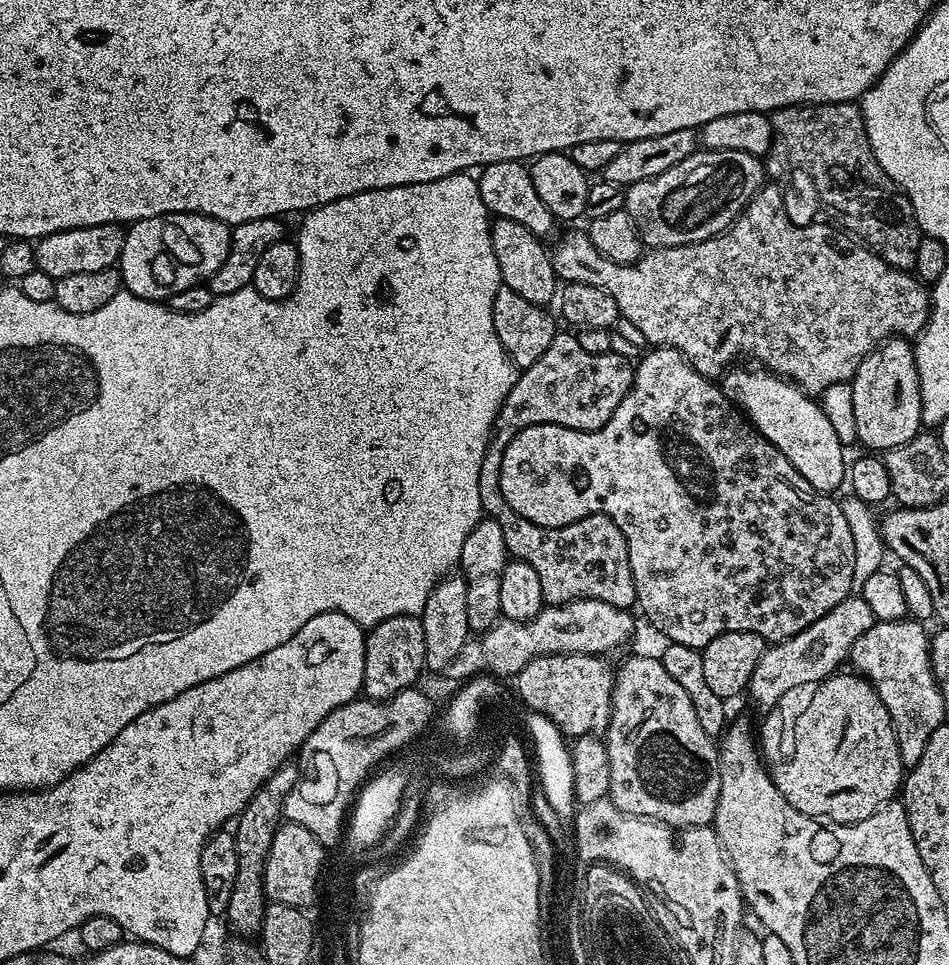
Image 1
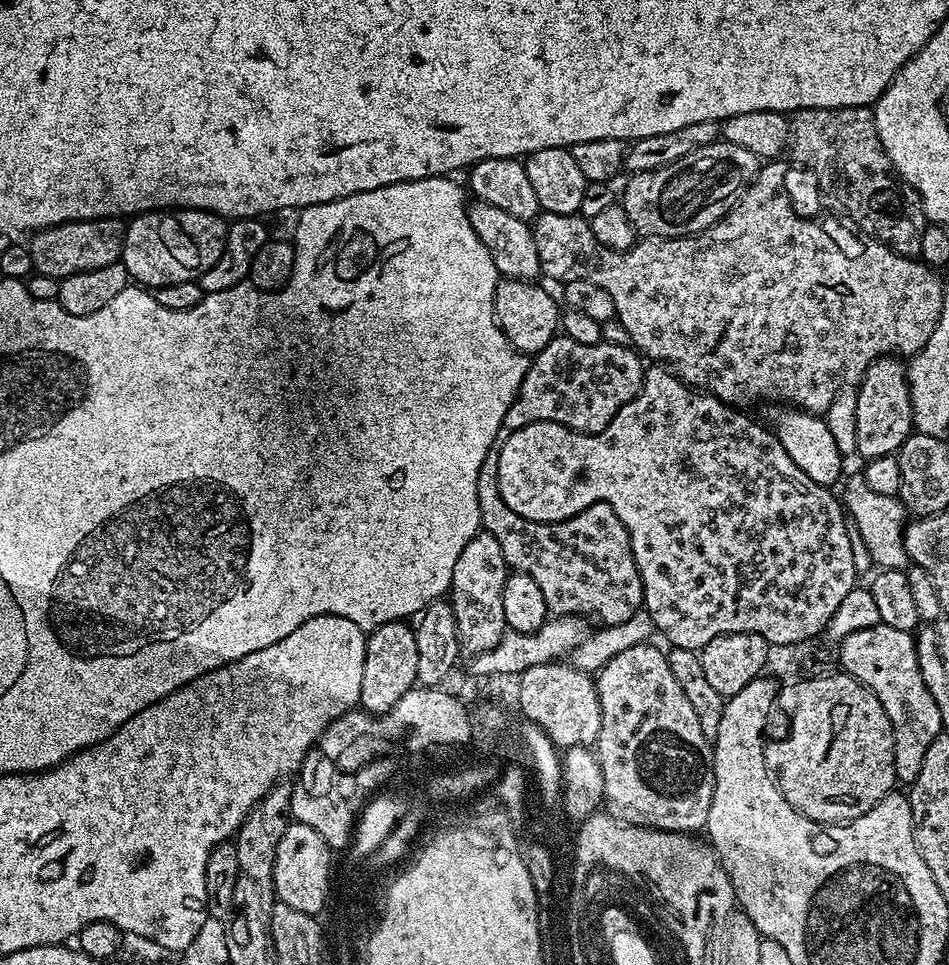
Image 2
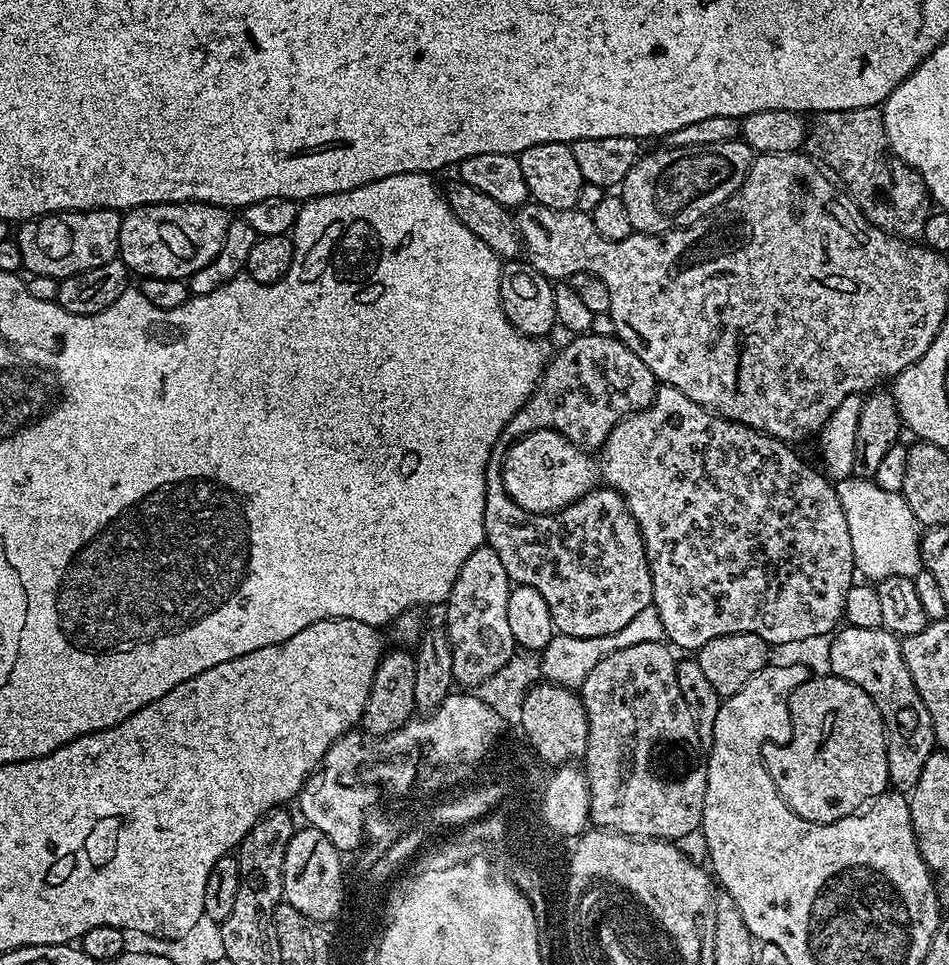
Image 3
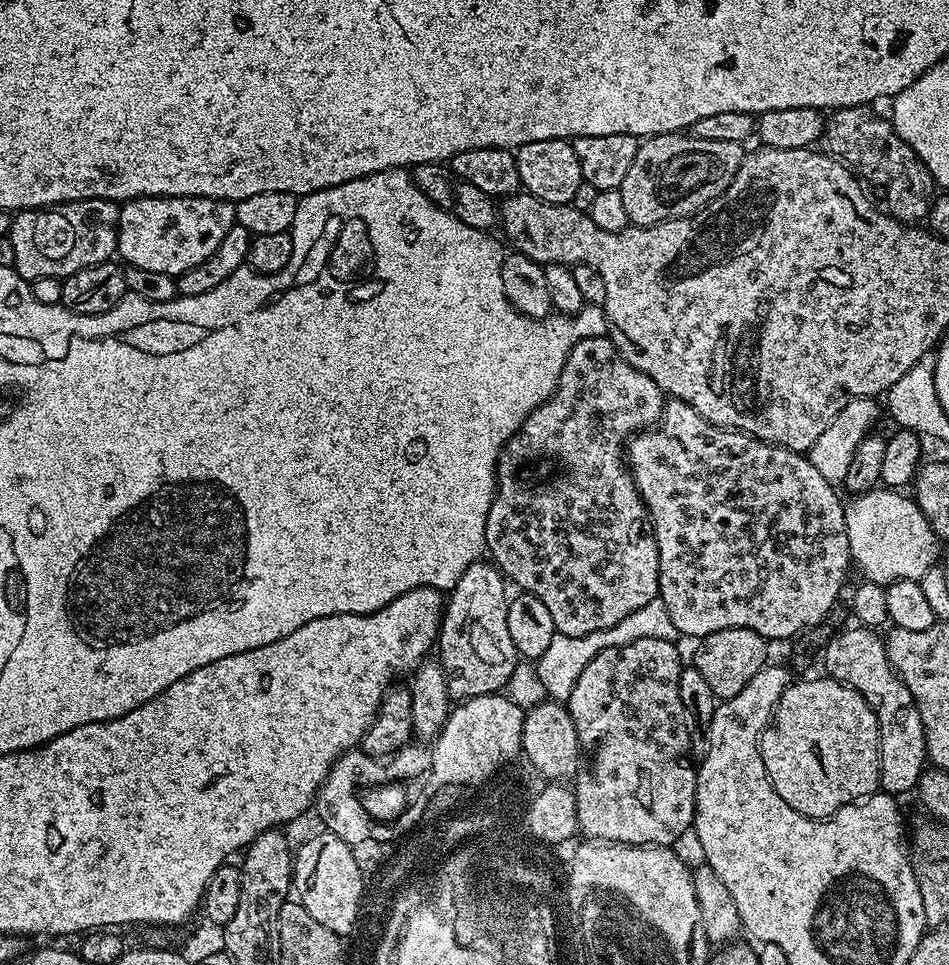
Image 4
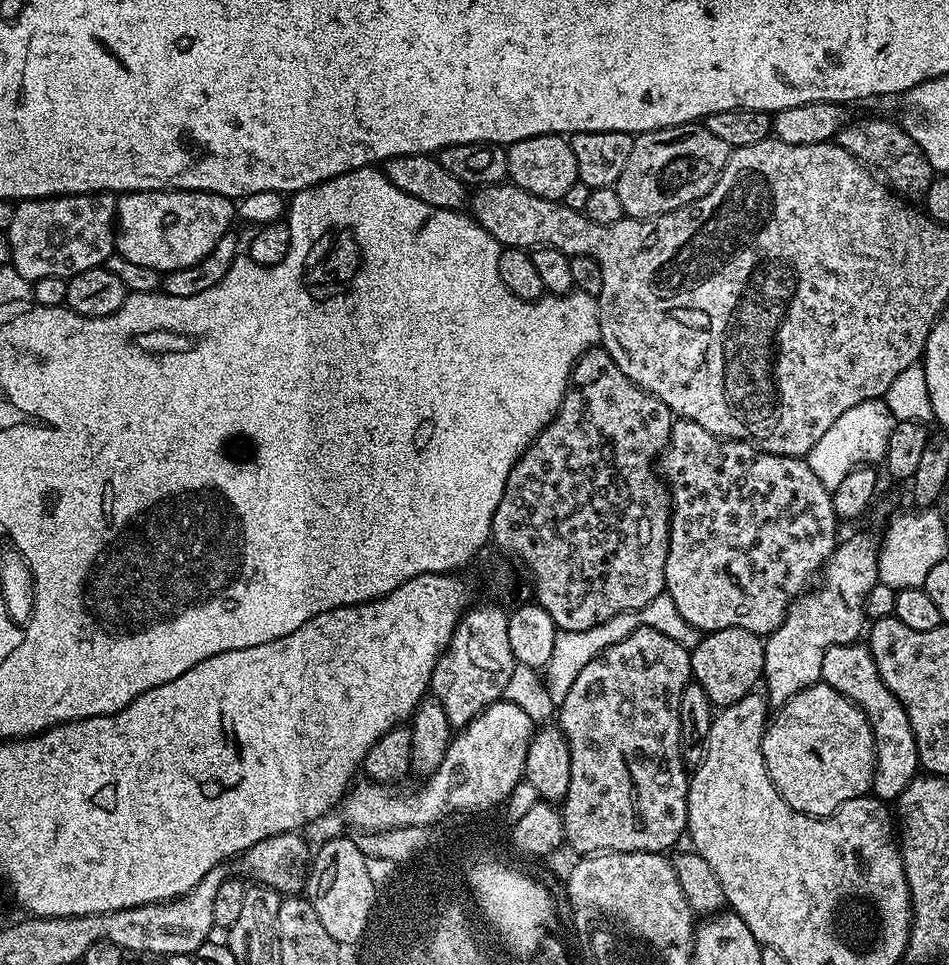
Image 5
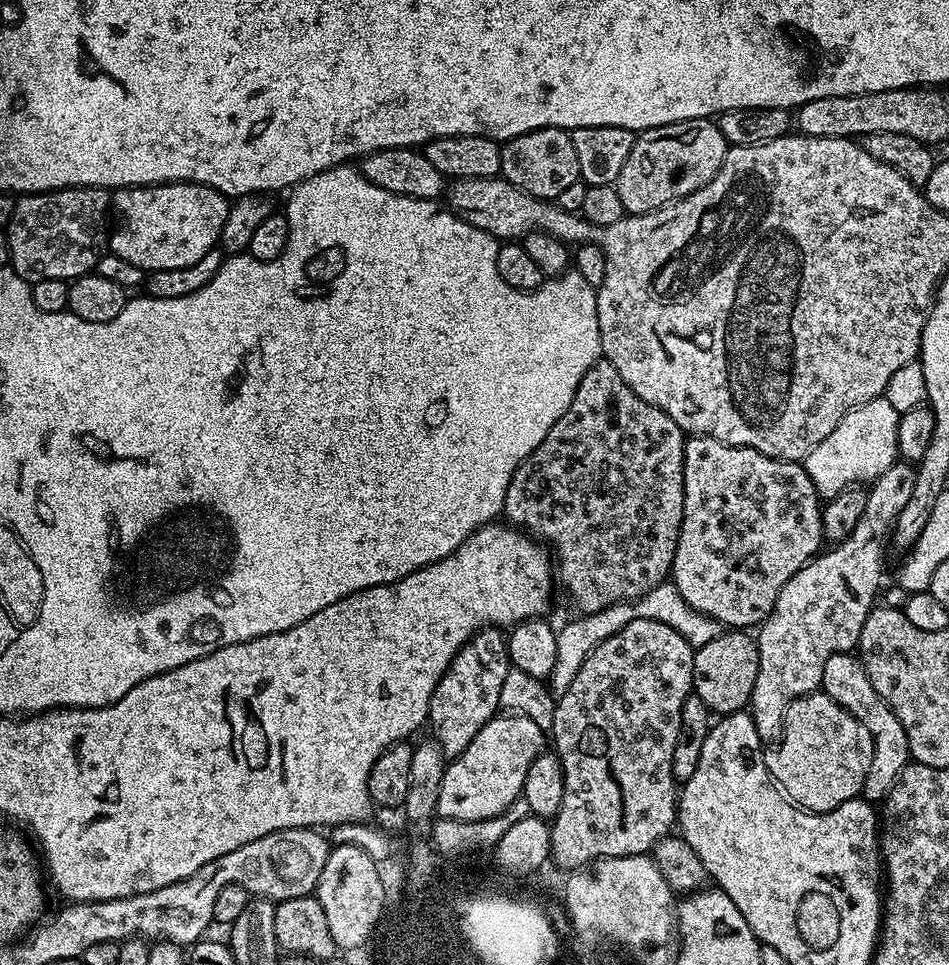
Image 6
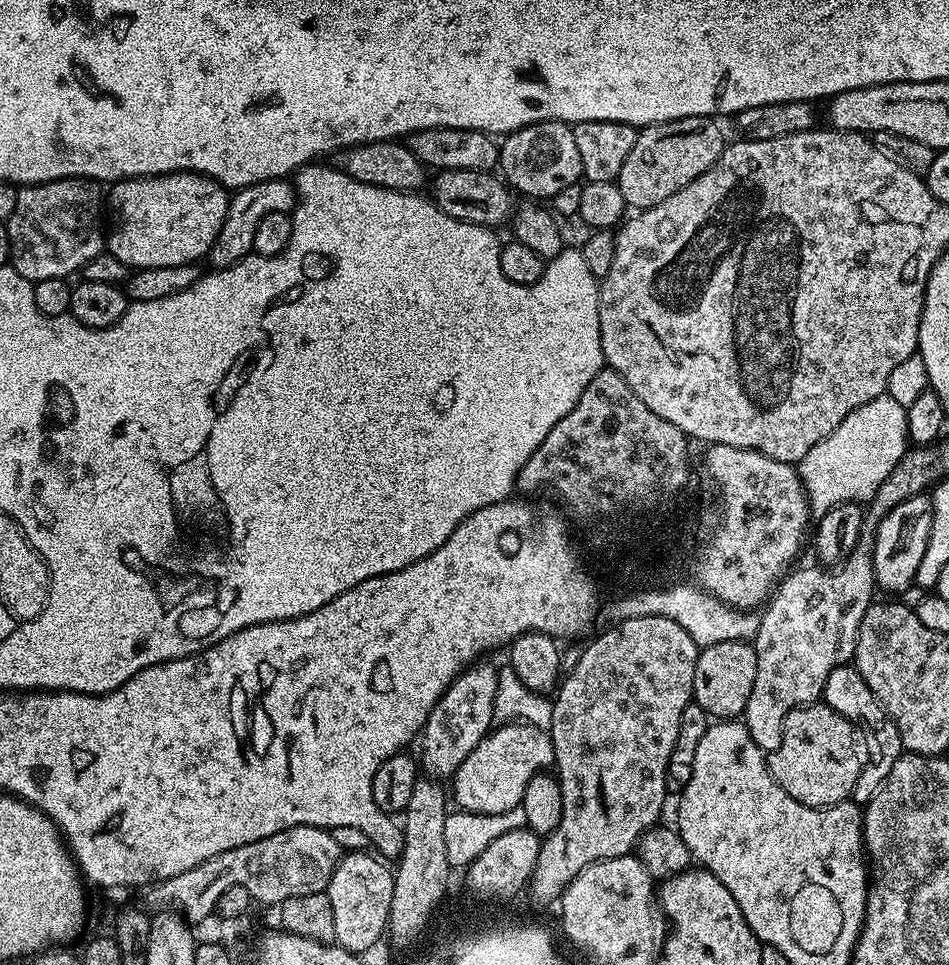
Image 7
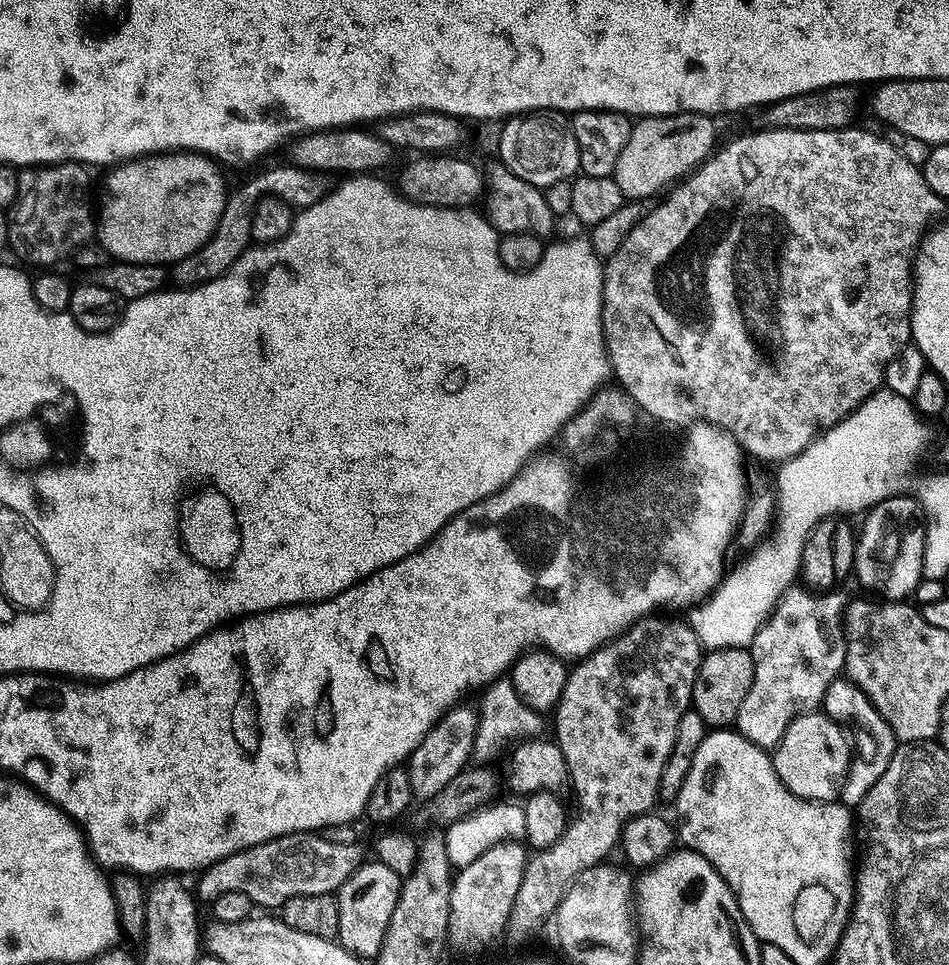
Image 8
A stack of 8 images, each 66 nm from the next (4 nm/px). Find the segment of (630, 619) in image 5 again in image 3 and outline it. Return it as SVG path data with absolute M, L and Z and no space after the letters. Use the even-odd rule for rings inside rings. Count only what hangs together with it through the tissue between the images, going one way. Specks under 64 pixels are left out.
M654 607L642 610L622 626L622 630L614 630L614 634L602 634L598 638L574 638L573 636L553 635L552 640L539 653L541 677L549 684L560 684L563 688L579 689L580 684L606 658L606 654L614 654L614 650L622 650L626 646L638 646L638 642L661 642L665 639L662 618L658 618L658 610Z

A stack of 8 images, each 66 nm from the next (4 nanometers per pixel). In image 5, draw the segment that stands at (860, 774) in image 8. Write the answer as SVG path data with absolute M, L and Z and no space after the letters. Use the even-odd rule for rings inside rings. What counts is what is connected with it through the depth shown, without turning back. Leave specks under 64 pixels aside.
M867 643L830 646L830 650L826 650L826 658L822 658L820 678L823 683L838 690L838 694L842 694L864 711L876 747L876 769L872 775L870 792L878 800L894 802L921 771L918 746L914 742L910 718L902 702L898 702L898 698L886 686L886 682L882 682L882 674L878 674L878 666Z

